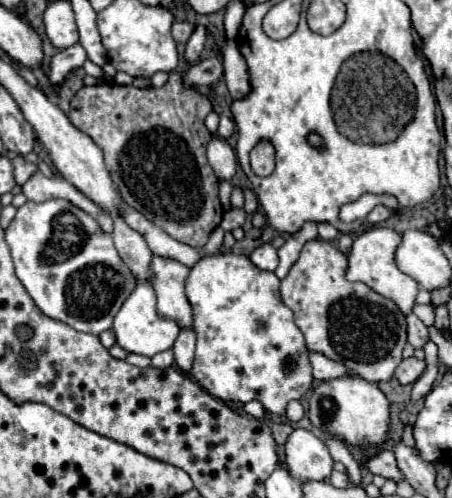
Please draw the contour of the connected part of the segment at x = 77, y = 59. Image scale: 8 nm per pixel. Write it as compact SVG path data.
M77 43L77 45L71 45L71 47L67 47L67 49L63 49L63 51L59 51L57 55L53 55L53 59L51 59L51 71L49 71L49 81L53 83L53 85L59 85L63 79L65 79L65 75L69 73L69 71L73 71L73 69L79 69L83 63L85 63L85 59L87 59L87 55L85 55L85 49Z

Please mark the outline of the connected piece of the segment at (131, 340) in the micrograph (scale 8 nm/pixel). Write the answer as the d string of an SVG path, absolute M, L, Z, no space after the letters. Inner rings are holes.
M139 283L135 287L135 291L131 293L131 297L123 303L121 311L117 313L115 323L113 323L113 331L117 335L117 345L121 345L125 351L153 357L155 353L171 349L181 329L179 329L179 325L175 321L165 319L165 317L161 317L157 313L153 287L149 283Z

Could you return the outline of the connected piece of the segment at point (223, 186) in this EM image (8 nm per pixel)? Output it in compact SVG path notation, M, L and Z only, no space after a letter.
M221 181L221 183L219 183L219 197L221 197L221 205L223 205L225 211L231 209L231 201L229 201L231 189L233 189L233 185L231 185L229 181Z

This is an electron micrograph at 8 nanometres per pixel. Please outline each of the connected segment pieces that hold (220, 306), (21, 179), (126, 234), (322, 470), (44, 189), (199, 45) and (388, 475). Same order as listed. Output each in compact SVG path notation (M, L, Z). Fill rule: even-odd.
M231 251L227 253L217 253L217 255L207 255L207 257L201 257L189 271L189 277L185 281L185 293L187 293L187 299L193 307L193 327L195 327L195 333L197 333L197 351L195 351L195 363L193 363L193 369L191 369L191 377L207 391L211 393L213 397L221 399L221 401L241 401L241 403L247 403L247 401L261 401L263 407L271 413L277 413L277 415L283 415L285 413L285 407L289 401L293 399L301 399L309 389L311 389L311 383L313 383L313 375L311 375L311 367L309 367L309 351L305 347L305 339L299 331L299 327L295 325L293 321L293 311L283 305L281 301L281 295L279 295L279 279L275 277L275 273L269 273L269 271L261 271L259 267L255 267L249 257L245 255L235 255Z
M23 157L13 159L13 167L15 167L15 181L17 181L17 185L23 185L39 169L37 163L29 163Z
M115 217L115 229L113 229L113 241L121 255L121 259L129 265L133 275L139 281L149 279L149 263L153 259L153 253L147 247L147 241L143 235L133 231L121 217Z
M295 429L285 443L285 463L297 481L323 481L333 471L333 459L325 443L307 429Z
M37 171L37 175L33 175L23 185L23 193L29 201L35 201L35 203L43 203L49 199L65 199L93 217L97 217L97 213L99 213L99 207L89 197L85 197L77 187L73 187L69 181L47 179L41 171Z
M197 25L193 35L189 37L187 41L187 49L185 49L185 59L187 61L197 61L201 51L203 51L203 45L205 45L205 27L203 25Z
M379 451L377 455L373 455L371 459L367 459L363 463L371 473L375 475L383 475L385 479L393 479L393 481L399 481L401 479L401 471L397 467L397 461L393 459L393 451Z

